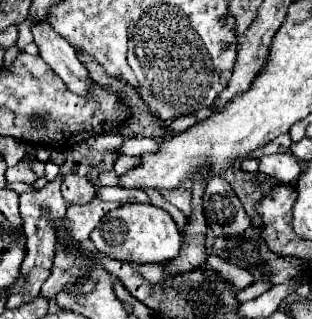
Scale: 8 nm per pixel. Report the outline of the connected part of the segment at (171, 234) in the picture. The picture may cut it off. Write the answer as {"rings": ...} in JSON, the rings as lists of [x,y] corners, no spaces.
{"rings":[[[122,204],[104,216],[104,224],[92,232],[90,240],[98,252],[126,262],[164,262],[176,258],[182,248],[182,232],[174,218],[154,204]]]}

